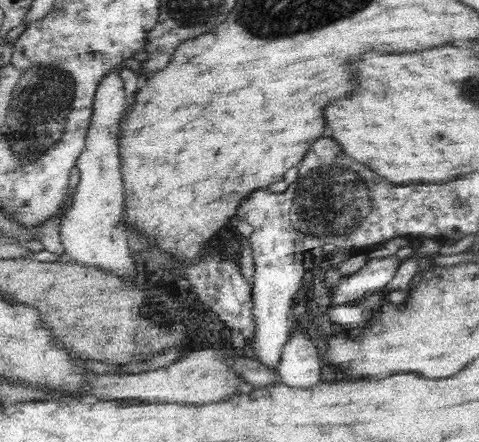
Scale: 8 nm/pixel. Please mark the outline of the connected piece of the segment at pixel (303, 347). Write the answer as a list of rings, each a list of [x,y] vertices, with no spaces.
[[[292,335],[278,364],[278,381],[295,389],[313,389],[321,381],[320,373],[315,344],[304,335]]]

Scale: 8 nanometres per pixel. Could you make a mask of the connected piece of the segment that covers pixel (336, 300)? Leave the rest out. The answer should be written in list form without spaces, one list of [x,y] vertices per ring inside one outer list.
[[[396,256],[382,260],[369,259],[368,264],[365,264],[360,272],[341,276],[330,295],[330,306],[353,305],[356,300],[380,290],[392,280],[399,265]]]

